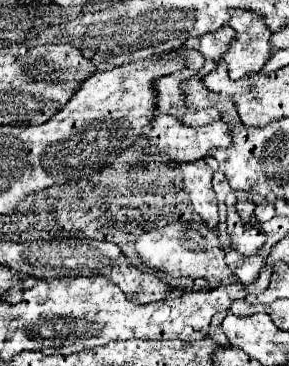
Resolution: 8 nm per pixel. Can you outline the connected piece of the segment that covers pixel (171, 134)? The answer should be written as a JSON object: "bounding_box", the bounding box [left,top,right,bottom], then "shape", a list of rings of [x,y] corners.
{"bounding_box":[145,115,233,163],"shape":[[[157,115],[151,123],[151,127],[145,131],[145,135],[151,141],[153,149],[159,149],[159,153],[167,153],[171,159],[179,163],[191,163],[207,157],[211,149],[225,149],[233,145],[233,131],[229,131],[229,125],[223,121],[209,123],[205,127],[187,127],[179,119],[173,119],[169,115]]]}

